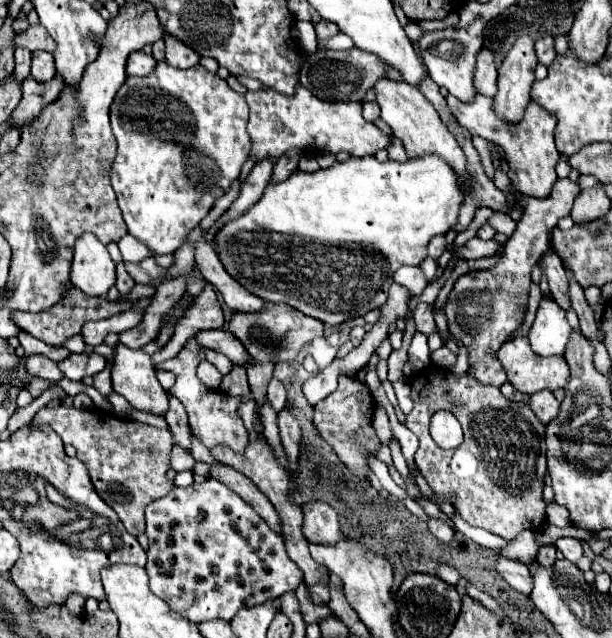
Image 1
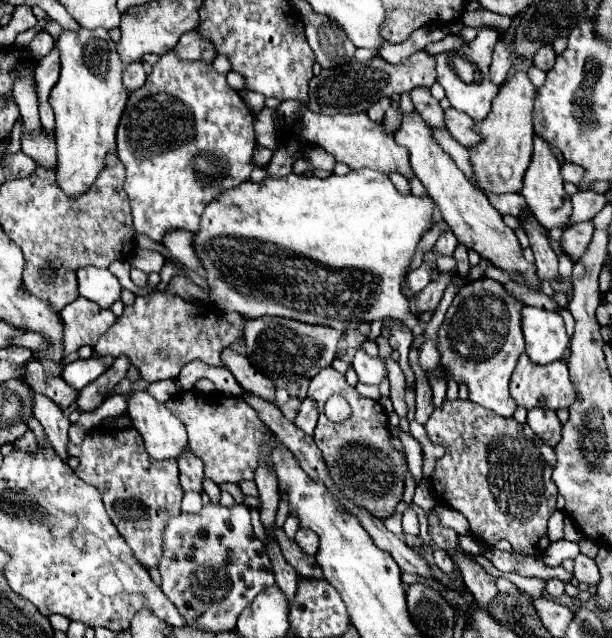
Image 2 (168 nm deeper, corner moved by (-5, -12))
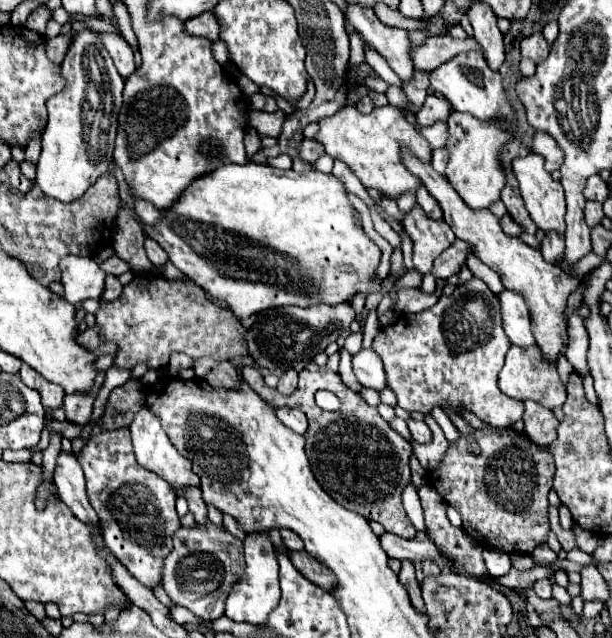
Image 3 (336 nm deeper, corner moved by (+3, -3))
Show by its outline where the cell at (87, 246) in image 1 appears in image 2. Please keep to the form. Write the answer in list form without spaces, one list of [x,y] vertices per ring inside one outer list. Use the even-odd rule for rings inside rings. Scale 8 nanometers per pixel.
[[[84,266],[78,272],[78,294],[96,302],[100,308],[110,308],[120,300],[120,290],[118,278],[106,268]]]

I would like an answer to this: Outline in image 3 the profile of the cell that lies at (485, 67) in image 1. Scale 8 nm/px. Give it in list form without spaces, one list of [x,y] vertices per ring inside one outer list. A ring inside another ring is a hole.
[[[478,1],[468,9],[468,17],[474,27],[474,39],[482,47],[488,67],[492,71],[498,71],[498,67],[504,63],[504,39],[496,25],[494,11]]]

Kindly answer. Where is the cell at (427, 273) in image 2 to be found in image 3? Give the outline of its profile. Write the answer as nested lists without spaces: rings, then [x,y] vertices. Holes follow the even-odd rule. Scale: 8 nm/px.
[[[420,205],[408,213],[404,229],[414,243],[414,269],[420,273],[428,273],[432,269],[432,261],[456,239],[446,221],[428,219]]]

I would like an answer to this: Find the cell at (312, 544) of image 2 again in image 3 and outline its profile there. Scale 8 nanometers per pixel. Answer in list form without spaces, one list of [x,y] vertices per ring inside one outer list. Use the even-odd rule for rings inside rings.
[[[280,529],[280,535],[282,535],[282,543],[286,545],[286,549],[290,549],[290,551],[300,551],[300,549],[304,549],[304,543],[300,543],[300,537],[298,537],[294,531]]]

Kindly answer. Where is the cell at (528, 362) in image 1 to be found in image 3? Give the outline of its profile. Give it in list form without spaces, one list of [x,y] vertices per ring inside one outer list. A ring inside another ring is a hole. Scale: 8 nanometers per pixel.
[[[512,345],[508,355],[506,355],[506,363],[504,363],[502,371],[500,371],[498,387],[500,387],[500,391],[504,395],[508,395],[512,399],[520,399],[520,401],[532,399],[532,401],[544,405],[546,409],[562,407],[564,401],[566,401],[566,387],[560,381],[556,365],[552,361],[548,361],[538,347]]]

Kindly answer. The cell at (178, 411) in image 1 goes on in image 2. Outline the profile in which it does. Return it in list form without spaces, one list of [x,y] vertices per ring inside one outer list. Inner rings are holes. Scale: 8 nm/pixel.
[[[190,452],[188,456],[180,456],[178,460],[179,468],[179,480],[184,488],[184,492],[198,492],[202,494],[204,488],[202,488],[202,480],[204,480],[204,470],[202,470],[202,460],[200,458],[194,458]]]

